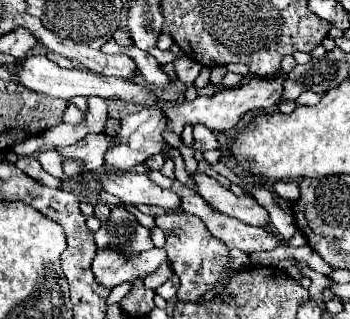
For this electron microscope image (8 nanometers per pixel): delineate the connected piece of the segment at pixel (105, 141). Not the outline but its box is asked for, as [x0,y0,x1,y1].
[61,132,117,172]

